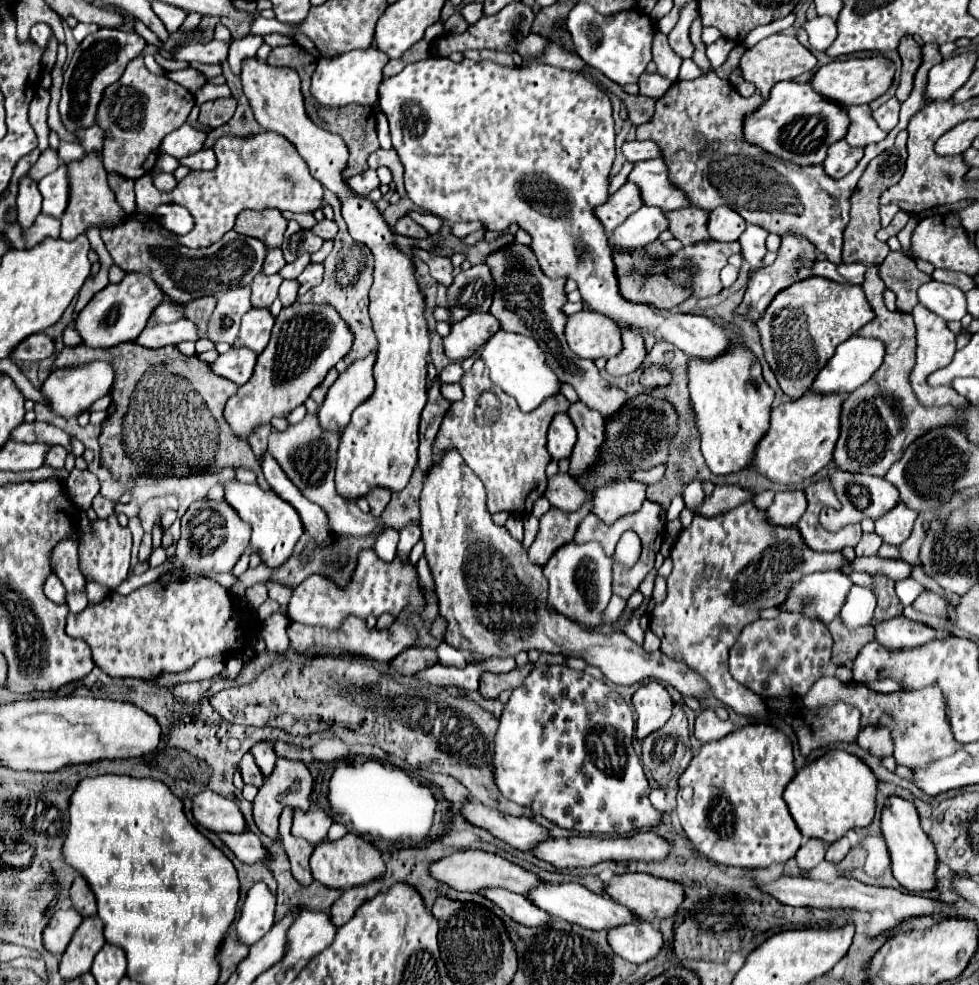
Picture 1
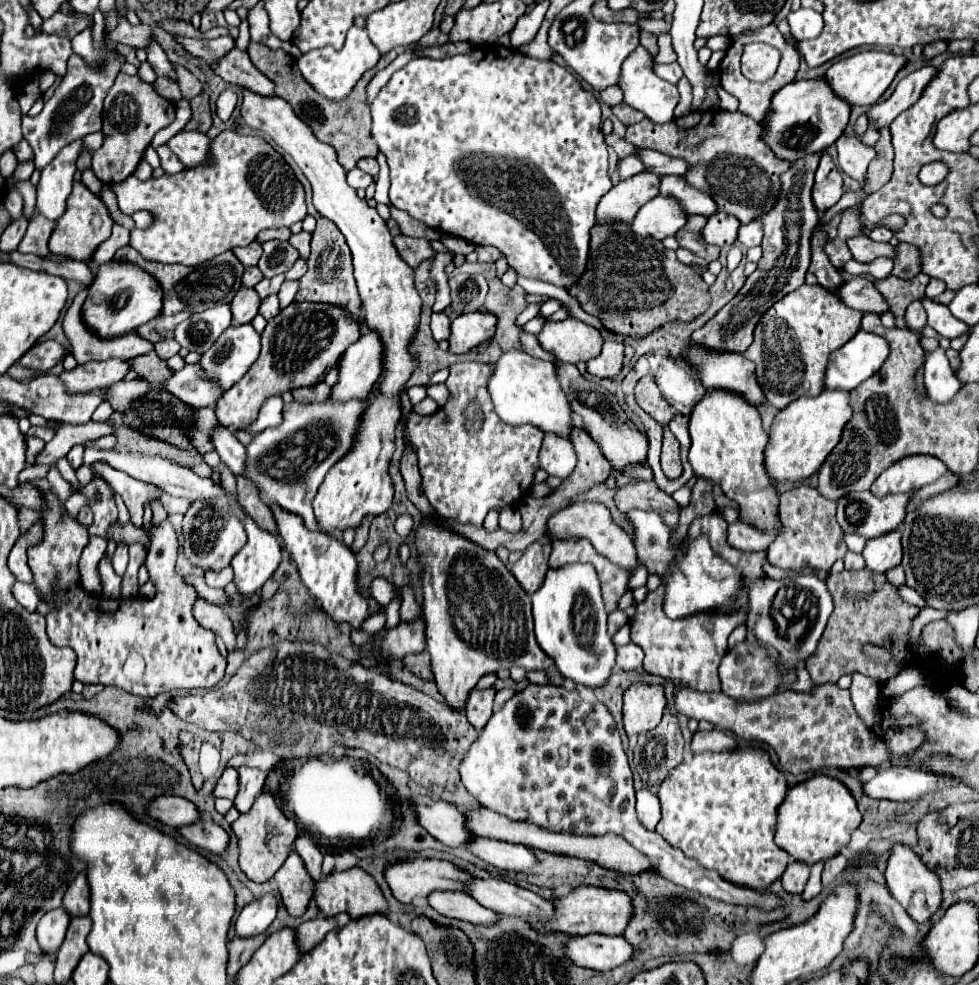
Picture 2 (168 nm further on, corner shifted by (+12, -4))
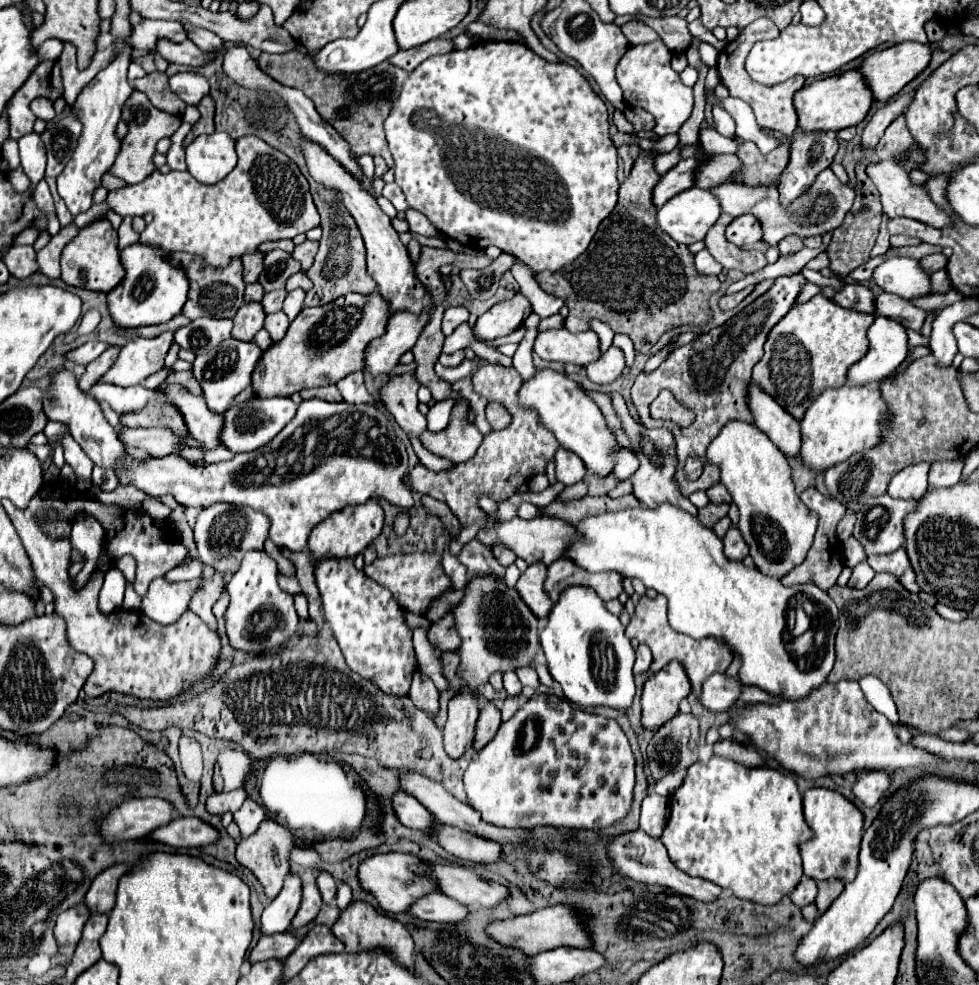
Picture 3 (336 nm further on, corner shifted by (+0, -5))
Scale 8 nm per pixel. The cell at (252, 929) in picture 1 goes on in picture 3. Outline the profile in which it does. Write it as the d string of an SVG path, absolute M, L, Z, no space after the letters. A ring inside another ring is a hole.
M290 874L280 894L262 912L262 918L260 918L262 934L286 932L290 928L290 922L300 906L300 896L302 896L300 888L302 888L300 878L296 874Z

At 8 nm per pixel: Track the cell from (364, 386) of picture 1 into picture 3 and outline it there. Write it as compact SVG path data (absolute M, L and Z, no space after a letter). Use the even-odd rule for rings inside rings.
M424 310L420 316L408 312L392 314L386 326L386 334L372 340L366 348L364 372L368 372L370 376L390 374L398 366L402 354L416 344L418 334L422 332L426 322L428 310Z

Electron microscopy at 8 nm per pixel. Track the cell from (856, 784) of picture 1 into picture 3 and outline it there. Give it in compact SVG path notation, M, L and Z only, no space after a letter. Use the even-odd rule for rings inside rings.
M810 788L802 796L804 820L812 828L814 838L802 842L800 856L804 862L804 874L814 880L840 878L850 882L856 876L860 840L864 834L864 814L840 792L830 788Z

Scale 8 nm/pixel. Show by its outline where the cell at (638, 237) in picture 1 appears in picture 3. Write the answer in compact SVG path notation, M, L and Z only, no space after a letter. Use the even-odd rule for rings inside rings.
M696 186L676 194L658 210L658 226L676 242L692 244L704 240L710 226L720 216L718 200Z

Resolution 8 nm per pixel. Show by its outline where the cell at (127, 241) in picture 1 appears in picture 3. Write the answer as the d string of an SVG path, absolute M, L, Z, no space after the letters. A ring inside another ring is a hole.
M170 252L168 262L176 268L182 268L190 282L188 300L182 308L182 314L190 320L210 316L210 318L234 318L238 308L244 304L244 276L242 276L242 262L240 258L232 260L228 268L212 268L204 264L202 260L196 260L196 256L188 256L184 252Z

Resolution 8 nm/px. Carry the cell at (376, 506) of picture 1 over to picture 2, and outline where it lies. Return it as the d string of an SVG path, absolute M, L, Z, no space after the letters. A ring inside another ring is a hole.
M366 517L366 519L362 521L362 525L356 529L356 539L354 539L354 545L352 545L352 551L354 551L354 553L358 553L358 551L366 545L366 541L368 541L368 525L370 525L370 521L372 521L372 517Z

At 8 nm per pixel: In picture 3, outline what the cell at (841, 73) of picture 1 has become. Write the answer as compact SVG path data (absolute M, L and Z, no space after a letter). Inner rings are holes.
M900 42L892 48L878 50L870 56L866 56L858 68L858 72L864 76L864 82L874 94L874 100L888 102L894 94L898 94L912 78L916 78L930 62L930 46L918 44L918 42Z

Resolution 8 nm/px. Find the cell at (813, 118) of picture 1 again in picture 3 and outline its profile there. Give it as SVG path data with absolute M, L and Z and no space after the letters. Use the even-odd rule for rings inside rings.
M858 70L834 74L822 80L814 80L812 84L800 88L794 94L794 108L798 114L798 130L802 132L840 132L848 126L860 124L872 104L872 92L866 88L864 78Z

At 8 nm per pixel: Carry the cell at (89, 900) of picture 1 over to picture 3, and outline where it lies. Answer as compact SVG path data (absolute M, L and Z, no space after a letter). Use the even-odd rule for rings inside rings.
M114 864L106 870L102 870L92 886L88 888L84 896L84 904L88 906L90 914L108 914L114 908L114 898L116 898L116 886L118 878L130 870L128 864Z

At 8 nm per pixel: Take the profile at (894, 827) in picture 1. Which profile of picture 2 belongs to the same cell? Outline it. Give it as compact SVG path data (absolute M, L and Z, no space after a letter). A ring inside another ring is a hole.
M894 845L892 855L888 859L888 867L886 867L886 885L892 893L892 897L906 909L906 913L916 923L926 923L940 911L942 885L940 885L938 875L928 871L928 867L920 861L920 857L906 845Z

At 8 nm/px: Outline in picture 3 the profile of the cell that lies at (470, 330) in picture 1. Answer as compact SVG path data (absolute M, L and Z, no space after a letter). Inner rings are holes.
M516 294L512 300L498 302L476 320L474 336L478 340L496 340L508 336L524 324L530 310L530 302L522 294Z

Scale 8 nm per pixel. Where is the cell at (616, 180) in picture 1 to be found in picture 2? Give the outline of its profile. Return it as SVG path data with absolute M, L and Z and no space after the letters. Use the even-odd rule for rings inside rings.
M630 155L620 161L620 169L618 169L620 179L628 179L628 177L642 173L642 171L644 171L644 163L640 163L640 159L636 159L636 155Z

